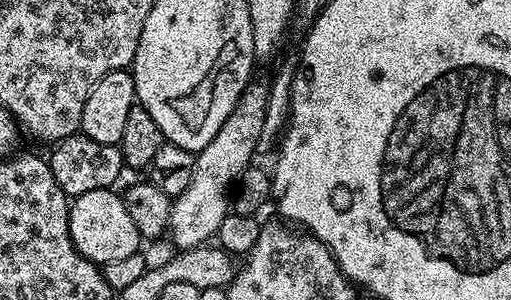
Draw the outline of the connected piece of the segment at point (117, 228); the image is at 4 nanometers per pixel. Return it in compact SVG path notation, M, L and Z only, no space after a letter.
M113 188L91 190L88 194L72 197L69 205L69 233L71 242L83 258L92 264L104 266L122 258L131 258L142 247L143 238L135 230L135 221L127 214L127 206Z

